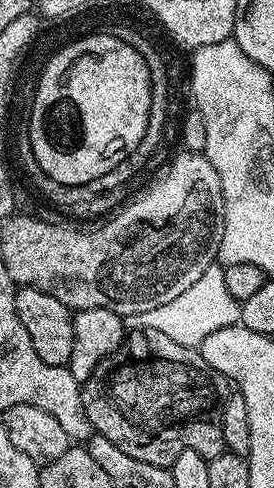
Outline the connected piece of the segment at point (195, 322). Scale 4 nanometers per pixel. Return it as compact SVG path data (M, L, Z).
M214 264L207 268L207 272L203 272L203 276L199 276L199 280L195 280L195 284L191 284L191 288L187 288L187 292L175 296L175 300L170 300L160 308L151 308L151 312L124 315L124 320L126 331L142 330L145 326L155 328L155 332L163 332L163 336L175 340L175 344L197 348L203 340L207 340L207 336L211 336L211 332L219 332L219 328L240 323L241 303L228 291L222 267Z

